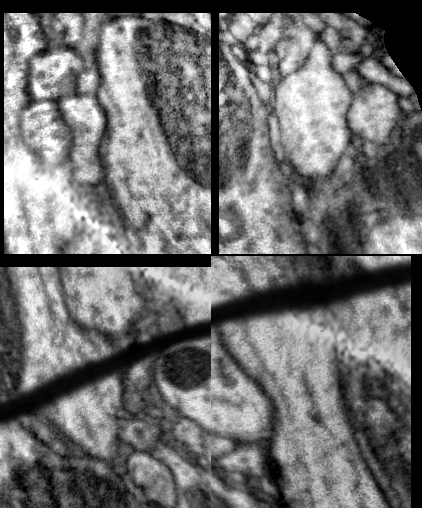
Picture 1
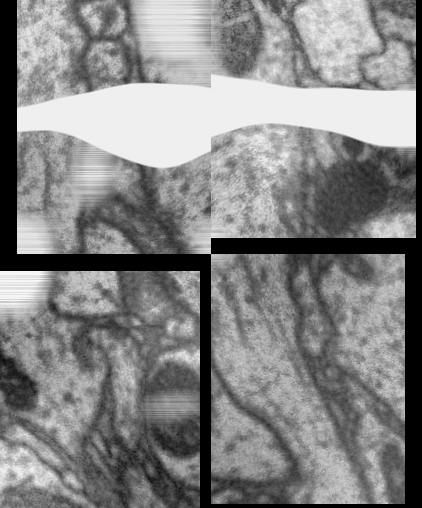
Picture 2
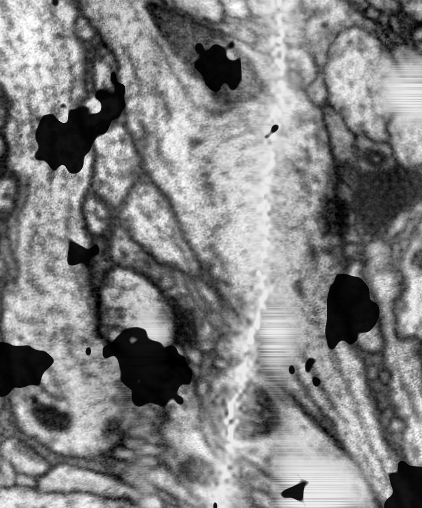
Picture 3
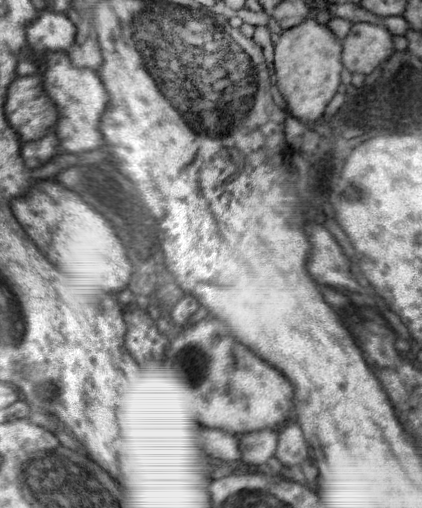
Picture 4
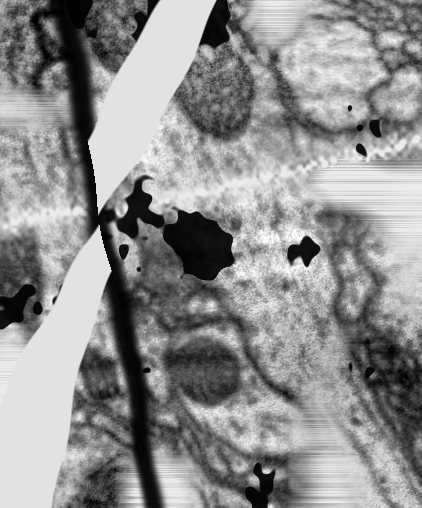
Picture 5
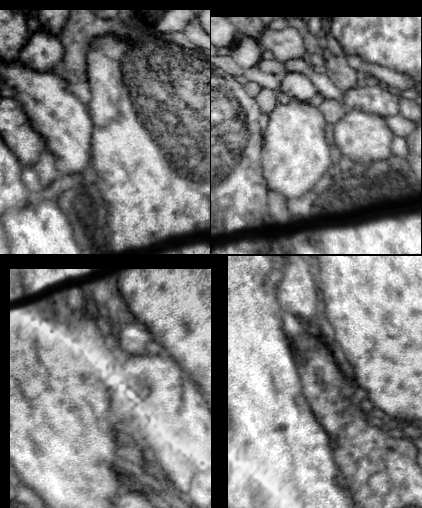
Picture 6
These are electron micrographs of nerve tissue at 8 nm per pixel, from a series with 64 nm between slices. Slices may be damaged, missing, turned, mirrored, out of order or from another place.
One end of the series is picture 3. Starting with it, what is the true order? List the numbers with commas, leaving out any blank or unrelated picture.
3, 2, 5, 1, 4, 6

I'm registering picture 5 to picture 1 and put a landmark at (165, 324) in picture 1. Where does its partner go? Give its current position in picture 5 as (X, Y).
(167, 278)

